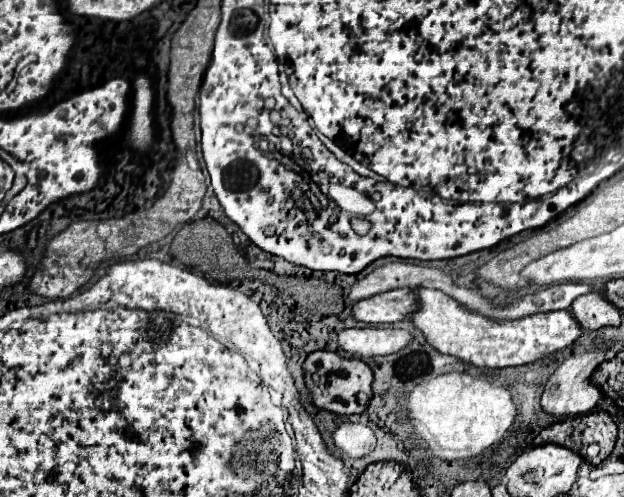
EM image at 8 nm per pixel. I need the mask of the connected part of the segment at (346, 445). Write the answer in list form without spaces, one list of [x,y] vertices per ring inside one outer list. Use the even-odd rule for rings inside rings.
[[[342,422],[334,434],[332,434],[332,442],[334,446],[344,452],[350,458],[362,458],[368,452],[374,450],[376,446],[376,436],[374,432],[364,426],[364,424],[356,424],[356,422]]]

